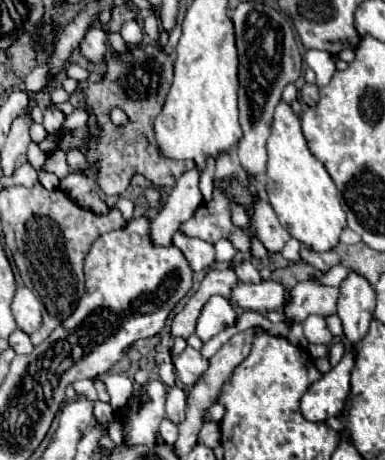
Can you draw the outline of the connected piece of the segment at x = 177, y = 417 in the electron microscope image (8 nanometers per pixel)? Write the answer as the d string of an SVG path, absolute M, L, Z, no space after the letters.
M172 387L166 399L166 417L178 425L184 421L184 411L186 411L186 395L182 389Z

